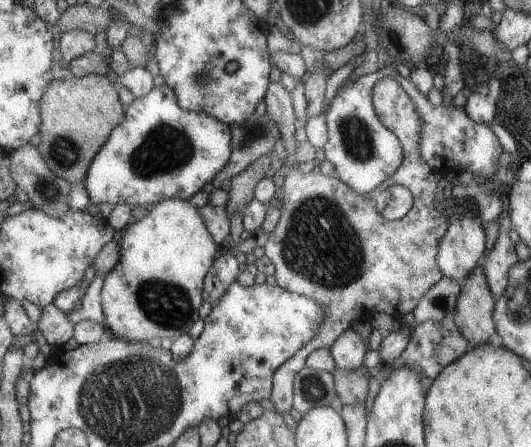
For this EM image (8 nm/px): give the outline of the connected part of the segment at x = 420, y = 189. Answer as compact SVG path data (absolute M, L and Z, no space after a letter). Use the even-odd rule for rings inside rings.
M385 77L375 84L372 91L372 104L383 125L390 129L403 145L404 158L392 175L366 193L355 192L337 176L325 176L322 173L305 173L299 170L299 165L290 161L283 165L285 168L283 199L281 202L281 217L276 227L269 233L264 246L265 254L276 266L275 279L285 290L313 297L324 306L324 323L320 331L291 359L282 364L274 376L271 401L280 412L288 412L294 407L294 382L297 373L307 364L309 355L317 349L329 348L329 345L343 334L354 323L368 320L373 313L385 313L392 317L401 318L403 314L414 310L419 299L433 286L444 273L436 263L437 247L448 228L445 214L439 214L433 208L435 184L443 174L437 174L418 151L420 135L419 111L414 102L401 88L395 79ZM403 185L412 194L411 208L397 220L385 220L376 209L376 196L388 186Z

